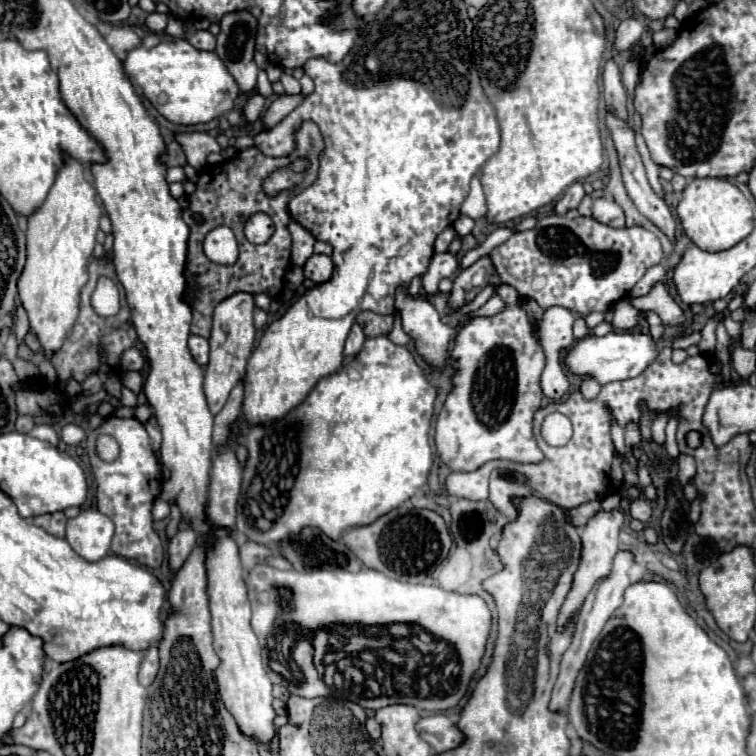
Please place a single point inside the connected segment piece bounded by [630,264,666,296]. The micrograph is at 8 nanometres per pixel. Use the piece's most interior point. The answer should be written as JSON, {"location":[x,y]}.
{"location":[656,273]}

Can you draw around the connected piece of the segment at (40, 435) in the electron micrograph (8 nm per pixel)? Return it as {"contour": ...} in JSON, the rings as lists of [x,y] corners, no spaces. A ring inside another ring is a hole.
{"contour":[[[36,424],[30,430],[30,436],[38,438],[38,440],[44,440],[44,442],[50,442],[52,446],[56,446],[58,440],[60,440],[60,434],[58,434],[56,426],[52,426],[52,424]]]}

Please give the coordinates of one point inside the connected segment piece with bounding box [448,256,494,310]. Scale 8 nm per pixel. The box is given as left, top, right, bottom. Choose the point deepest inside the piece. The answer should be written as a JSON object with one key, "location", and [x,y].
{"location":[469,282]}

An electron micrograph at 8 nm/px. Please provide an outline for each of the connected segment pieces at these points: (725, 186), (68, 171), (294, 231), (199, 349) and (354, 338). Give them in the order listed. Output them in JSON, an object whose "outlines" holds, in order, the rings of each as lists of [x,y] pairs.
{"outlines":[[[[694,178],[682,192],[678,216],[686,236],[706,252],[722,252],[732,248],[754,228],[754,206],[726,178]]],[[[68,160],[60,168],[44,204],[28,218],[28,260],[18,282],[20,302],[30,320],[30,332],[38,338],[42,354],[50,360],[74,328],[80,312],[80,290],[88,282],[88,262],[96,246],[102,208],[94,198],[94,186],[84,164]]],[[[290,220],[288,230],[292,234],[292,264],[304,266],[306,260],[314,254],[314,242],[316,240],[296,220]]],[[[192,334],[190,340],[188,340],[188,346],[190,346],[192,356],[196,358],[196,362],[198,362],[200,366],[206,366],[206,364],[208,364],[208,340],[202,338],[202,336]]],[[[354,324],[352,330],[350,330],[350,334],[348,334],[348,338],[346,338],[344,354],[346,354],[346,356],[356,356],[356,354],[360,352],[364,340],[366,340],[366,336],[364,336],[364,332],[362,332],[362,326],[360,326],[360,324]]]]}

